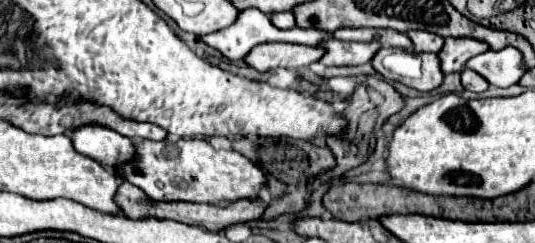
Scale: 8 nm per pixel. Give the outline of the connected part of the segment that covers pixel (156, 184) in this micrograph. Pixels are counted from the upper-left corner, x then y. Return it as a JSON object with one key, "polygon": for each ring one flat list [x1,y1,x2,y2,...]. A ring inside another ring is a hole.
{"polygon":[[168,139,164,141,138,141,136,151,140,157,132,165,122,165,118,175,122,181,134,183,148,197,156,201,190,201,216,205,220,201,234,203,238,199,258,199,266,185,264,171,244,155,226,149,214,149,206,139]]}

